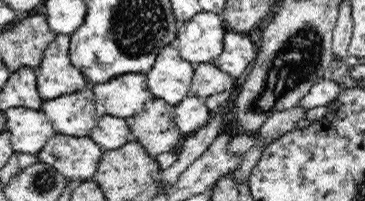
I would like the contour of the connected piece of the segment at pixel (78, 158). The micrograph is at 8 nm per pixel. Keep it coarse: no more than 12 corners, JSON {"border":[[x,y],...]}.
{"border":[[60,134],[38,159],[68,180],[91,180],[105,151]]}

